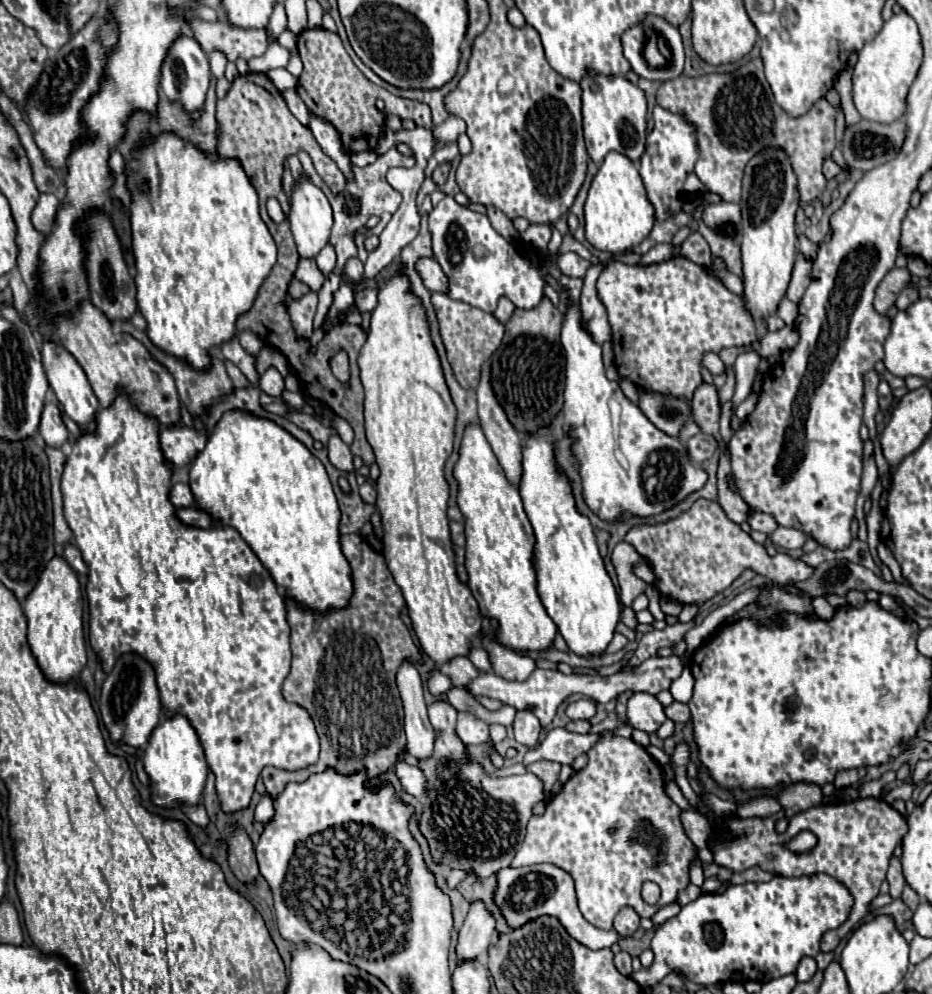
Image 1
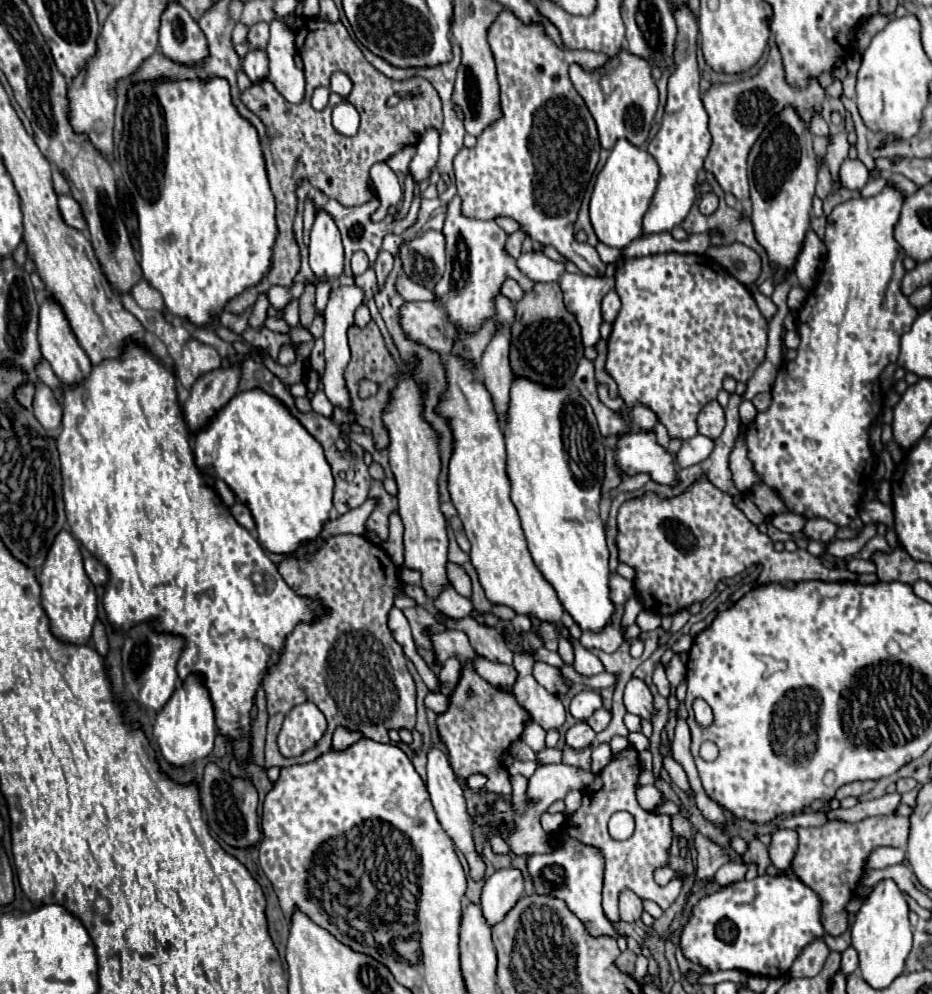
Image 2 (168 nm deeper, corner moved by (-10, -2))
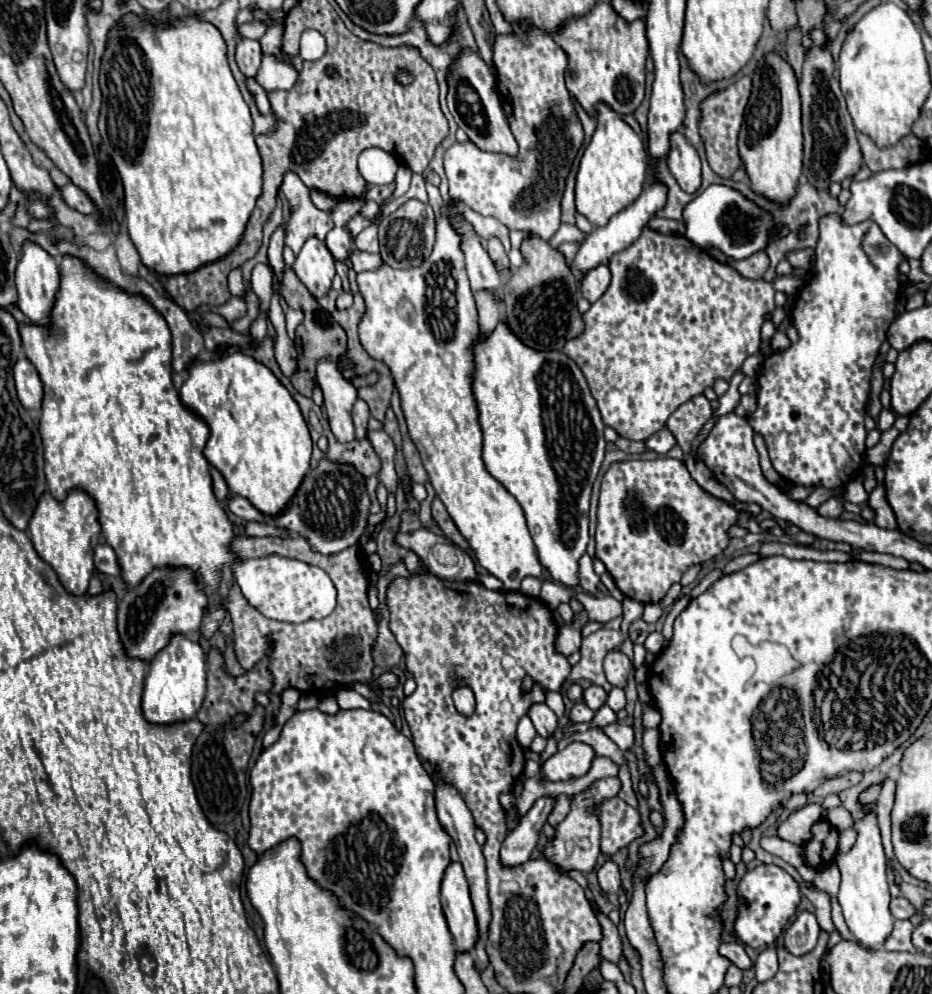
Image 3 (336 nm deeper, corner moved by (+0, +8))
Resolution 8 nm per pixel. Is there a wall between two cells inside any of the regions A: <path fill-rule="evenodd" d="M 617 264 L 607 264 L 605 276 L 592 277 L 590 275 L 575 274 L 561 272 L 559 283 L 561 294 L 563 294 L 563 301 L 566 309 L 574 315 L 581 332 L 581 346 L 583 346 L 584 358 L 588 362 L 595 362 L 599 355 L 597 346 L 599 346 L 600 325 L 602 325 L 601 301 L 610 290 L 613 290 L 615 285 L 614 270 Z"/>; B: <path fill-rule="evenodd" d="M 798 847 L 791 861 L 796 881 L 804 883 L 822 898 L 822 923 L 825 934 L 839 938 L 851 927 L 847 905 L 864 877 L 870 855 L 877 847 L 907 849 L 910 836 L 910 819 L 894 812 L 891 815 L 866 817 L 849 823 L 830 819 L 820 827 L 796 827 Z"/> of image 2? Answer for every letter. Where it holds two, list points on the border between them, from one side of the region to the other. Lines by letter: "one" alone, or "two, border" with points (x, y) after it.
A: one
B: one

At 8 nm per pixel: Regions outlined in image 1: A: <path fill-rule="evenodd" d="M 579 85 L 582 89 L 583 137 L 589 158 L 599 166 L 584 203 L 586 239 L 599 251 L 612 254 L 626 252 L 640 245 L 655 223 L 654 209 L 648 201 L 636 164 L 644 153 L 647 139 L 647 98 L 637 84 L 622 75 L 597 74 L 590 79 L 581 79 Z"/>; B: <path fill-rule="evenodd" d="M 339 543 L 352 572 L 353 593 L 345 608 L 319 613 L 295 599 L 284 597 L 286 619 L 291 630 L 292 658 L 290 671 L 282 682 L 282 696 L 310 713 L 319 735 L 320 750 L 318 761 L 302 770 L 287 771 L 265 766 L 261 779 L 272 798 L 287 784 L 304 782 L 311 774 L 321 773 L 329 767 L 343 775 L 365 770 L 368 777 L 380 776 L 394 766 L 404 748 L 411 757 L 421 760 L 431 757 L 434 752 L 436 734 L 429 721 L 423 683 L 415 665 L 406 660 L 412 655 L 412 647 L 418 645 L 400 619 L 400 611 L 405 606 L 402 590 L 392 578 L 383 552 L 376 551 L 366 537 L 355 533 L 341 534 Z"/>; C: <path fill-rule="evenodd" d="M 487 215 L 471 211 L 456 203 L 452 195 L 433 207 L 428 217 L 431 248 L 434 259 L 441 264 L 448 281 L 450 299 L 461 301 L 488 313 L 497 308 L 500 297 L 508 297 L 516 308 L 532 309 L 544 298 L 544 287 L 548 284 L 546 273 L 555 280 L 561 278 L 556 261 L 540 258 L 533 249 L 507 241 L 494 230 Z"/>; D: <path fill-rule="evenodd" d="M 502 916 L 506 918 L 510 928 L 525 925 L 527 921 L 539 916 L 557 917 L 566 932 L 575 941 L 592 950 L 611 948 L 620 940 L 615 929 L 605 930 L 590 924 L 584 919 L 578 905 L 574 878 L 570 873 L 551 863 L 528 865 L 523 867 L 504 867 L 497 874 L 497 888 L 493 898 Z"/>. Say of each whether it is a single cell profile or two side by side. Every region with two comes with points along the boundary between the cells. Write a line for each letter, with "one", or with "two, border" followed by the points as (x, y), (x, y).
A: two, border (635, 163), (625, 154), (617, 150), (610, 150), (603, 157), (599, 166)
B: two, border (406, 661), (397, 669), (395, 677), (404, 713), (405, 747)
C: one
D: one

